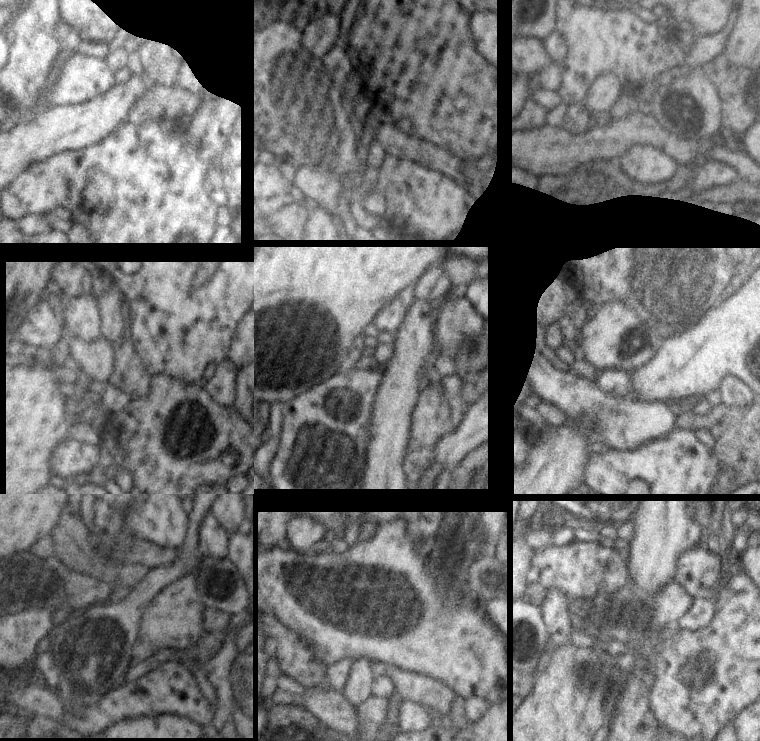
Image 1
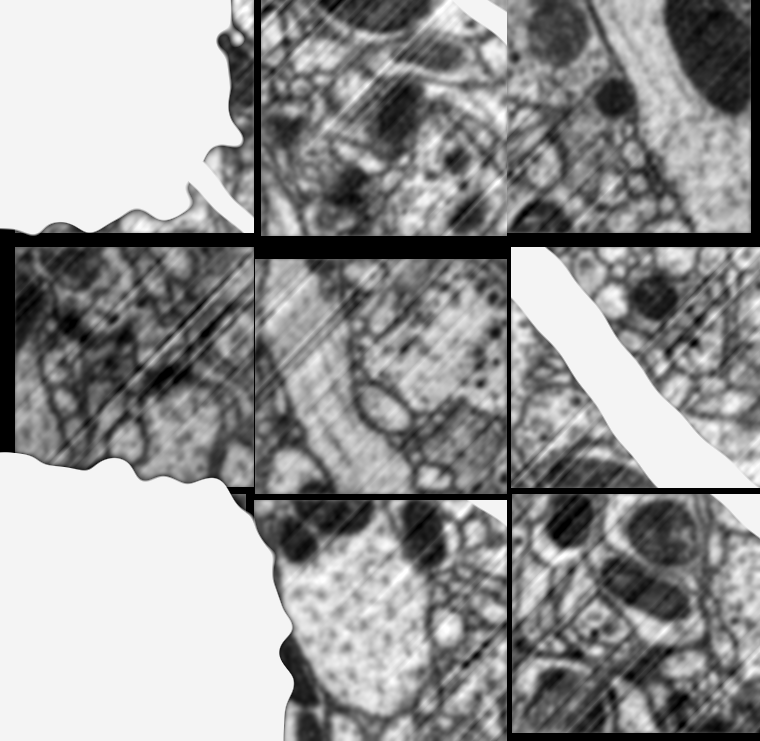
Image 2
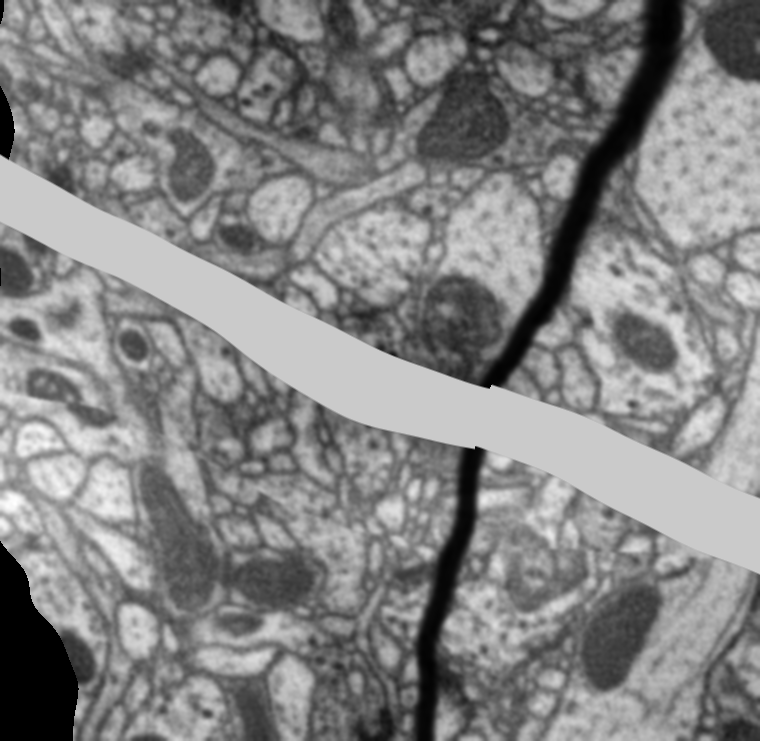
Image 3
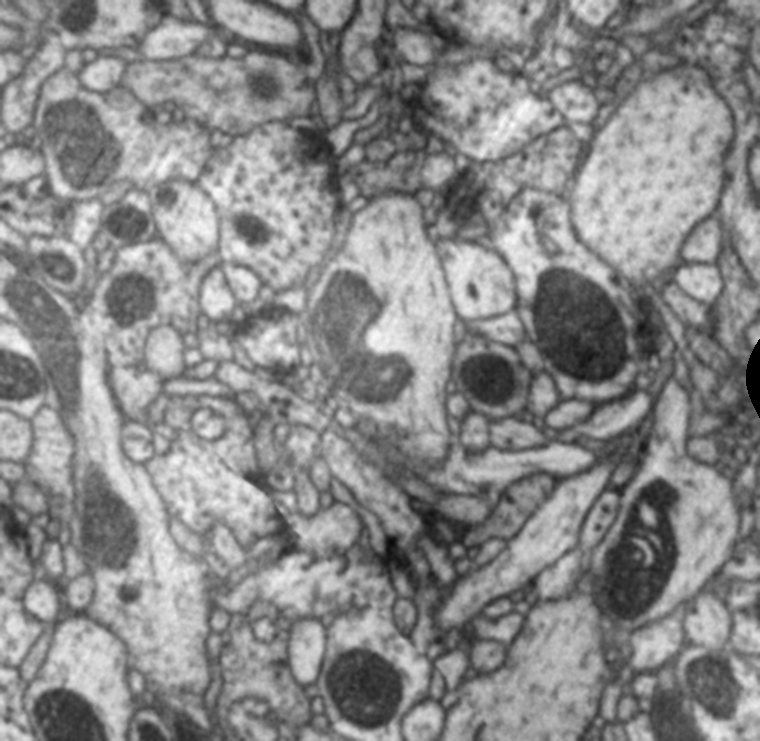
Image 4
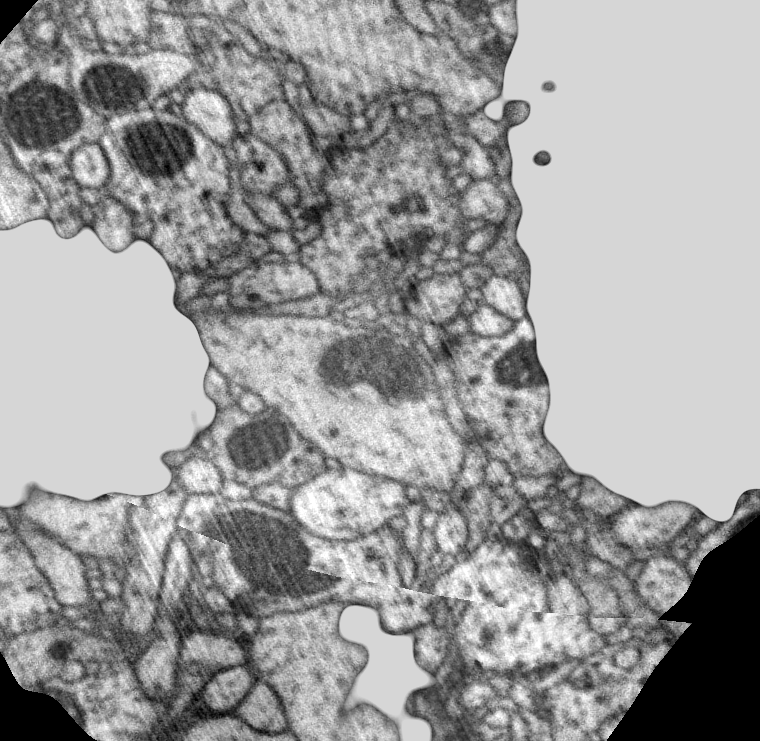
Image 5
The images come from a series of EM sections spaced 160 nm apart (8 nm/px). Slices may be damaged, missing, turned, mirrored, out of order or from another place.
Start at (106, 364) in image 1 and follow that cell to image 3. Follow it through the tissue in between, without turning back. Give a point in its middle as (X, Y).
(704, 268)

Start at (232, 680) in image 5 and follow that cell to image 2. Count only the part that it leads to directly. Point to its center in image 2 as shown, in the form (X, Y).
(366, 276)

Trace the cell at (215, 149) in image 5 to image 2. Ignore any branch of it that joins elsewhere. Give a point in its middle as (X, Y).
(183, 425)

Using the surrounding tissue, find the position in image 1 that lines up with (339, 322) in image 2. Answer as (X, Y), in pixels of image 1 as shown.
(582, 485)

